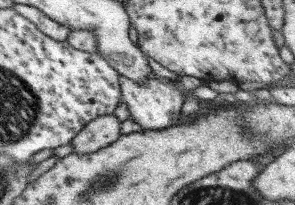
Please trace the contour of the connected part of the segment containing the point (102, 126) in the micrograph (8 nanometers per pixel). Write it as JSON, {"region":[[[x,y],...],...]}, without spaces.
{"region":[[[103,115],[90,120],[70,139],[72,153],[84,154],[104,148],[120,135],[120,123],[114,115]]]}

